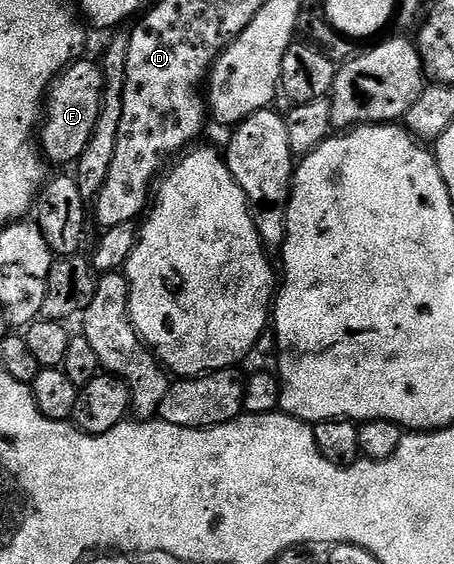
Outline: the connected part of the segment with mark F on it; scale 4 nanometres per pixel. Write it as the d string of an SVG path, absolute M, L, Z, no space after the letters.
M74 60L67 69L57 75L47 94L43 107L43 121L39 126L39 150L50 163L58 162L61 168L76 163L95 132L95 120L99 120L101 101L105 91L105 77L96 61Z

